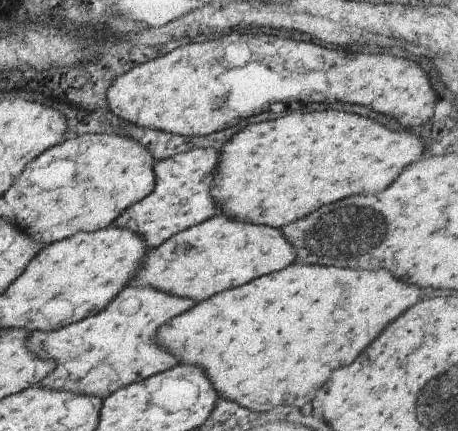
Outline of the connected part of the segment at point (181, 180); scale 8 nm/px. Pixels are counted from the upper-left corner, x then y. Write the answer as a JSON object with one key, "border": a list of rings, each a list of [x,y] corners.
{"border":[[[199,148],[159,160],[153,166],[155,181],[151,193],[126,207],[109,226],[131,230],[142,237],[146,246],[154,248],[173,234],[219,213],[218,206],[209,195],[212,173],[217,163],[215,151],[213,148]]]}

